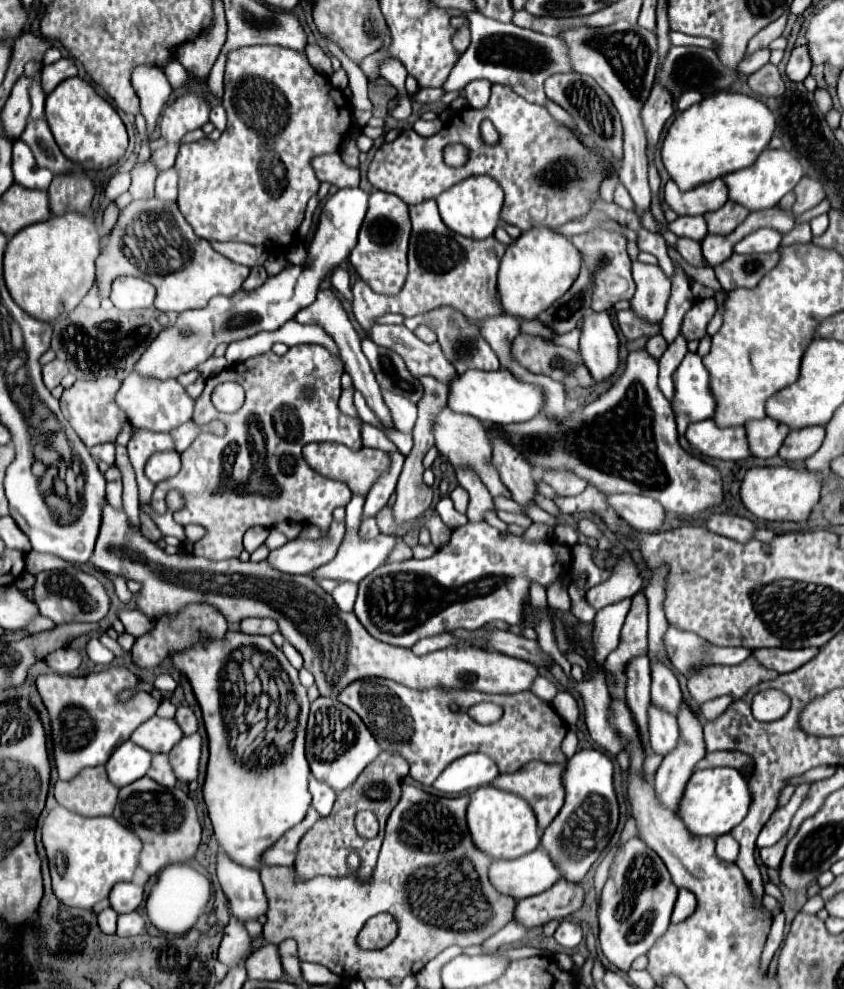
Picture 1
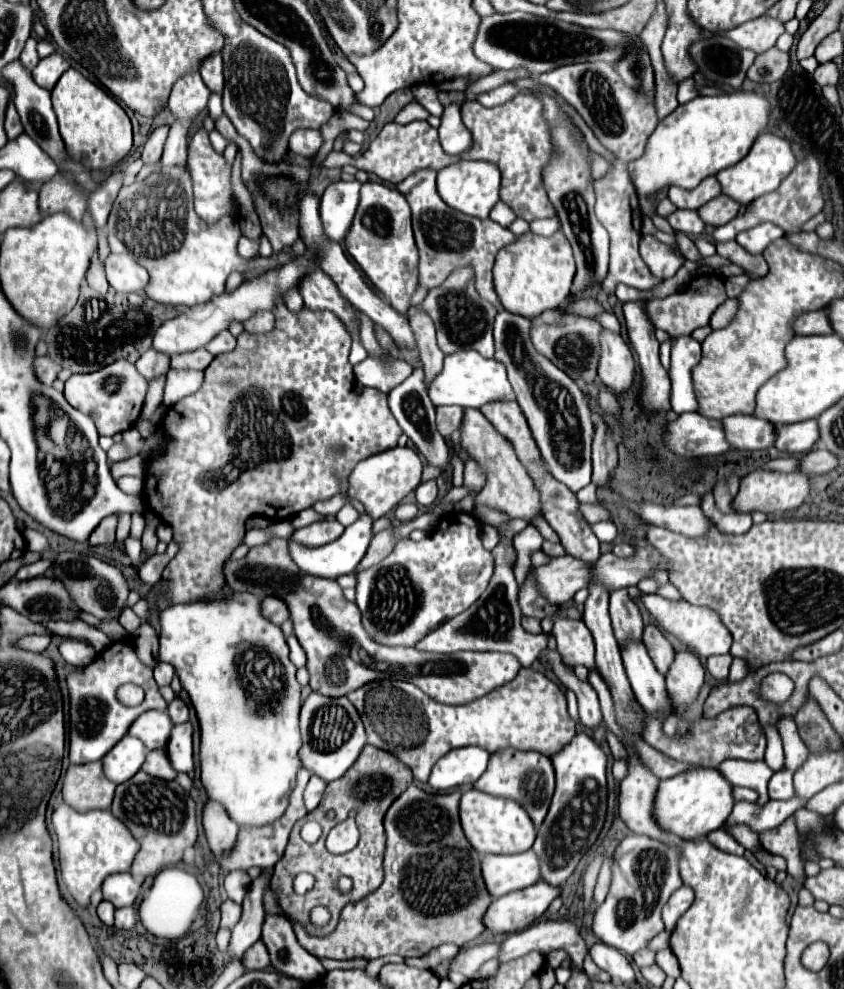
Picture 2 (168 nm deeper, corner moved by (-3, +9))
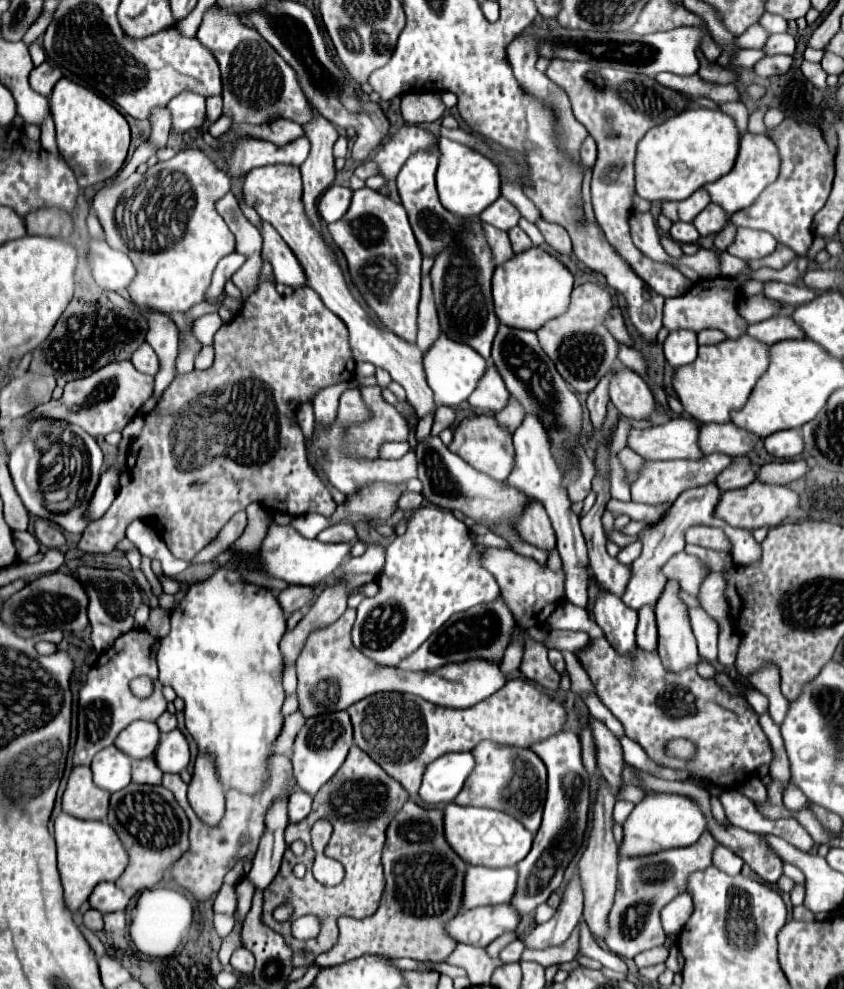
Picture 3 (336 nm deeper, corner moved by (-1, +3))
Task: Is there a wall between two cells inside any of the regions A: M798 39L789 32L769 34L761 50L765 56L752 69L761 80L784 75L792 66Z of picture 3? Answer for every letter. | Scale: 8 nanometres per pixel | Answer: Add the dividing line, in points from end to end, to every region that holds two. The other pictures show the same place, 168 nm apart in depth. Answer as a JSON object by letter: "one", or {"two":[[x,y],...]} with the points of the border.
{"A":{"two":[[765,56],[781,53],[792,56]]}}

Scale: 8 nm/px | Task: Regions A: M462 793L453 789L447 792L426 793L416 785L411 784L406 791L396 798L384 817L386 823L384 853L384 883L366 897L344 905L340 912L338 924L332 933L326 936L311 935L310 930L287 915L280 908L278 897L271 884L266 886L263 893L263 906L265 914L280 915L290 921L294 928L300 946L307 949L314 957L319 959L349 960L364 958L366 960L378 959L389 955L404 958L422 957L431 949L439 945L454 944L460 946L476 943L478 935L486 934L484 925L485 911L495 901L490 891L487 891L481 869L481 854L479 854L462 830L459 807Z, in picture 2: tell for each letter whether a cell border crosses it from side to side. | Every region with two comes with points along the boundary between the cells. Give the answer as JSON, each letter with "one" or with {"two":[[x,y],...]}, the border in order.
{"A":"one"}

